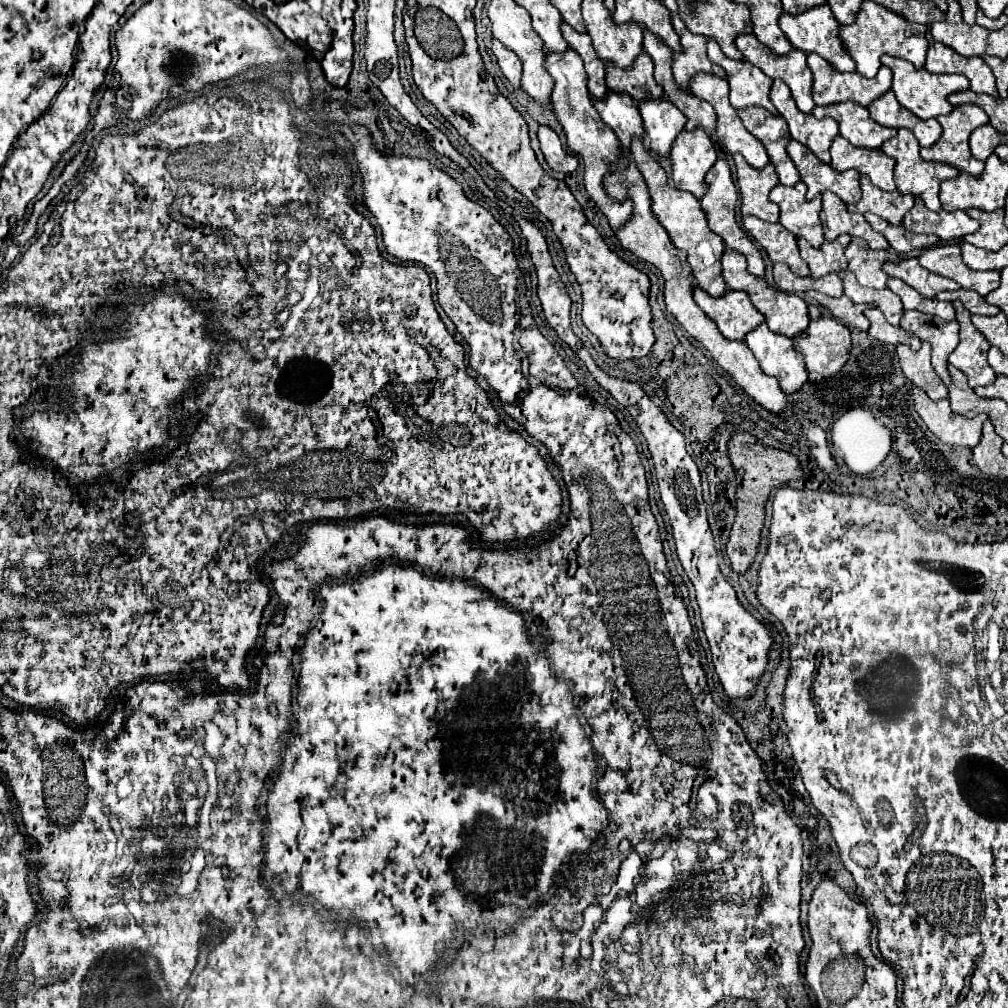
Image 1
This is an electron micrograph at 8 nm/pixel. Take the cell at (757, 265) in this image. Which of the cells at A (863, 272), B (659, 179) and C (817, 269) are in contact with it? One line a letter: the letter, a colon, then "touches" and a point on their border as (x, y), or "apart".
A: apart
B: touches (709, 226)
C: apart

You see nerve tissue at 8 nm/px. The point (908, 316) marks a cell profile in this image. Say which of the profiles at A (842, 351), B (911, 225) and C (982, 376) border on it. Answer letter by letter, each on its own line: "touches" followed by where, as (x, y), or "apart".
A: apart
B: apart
C: touches (958, 340)

